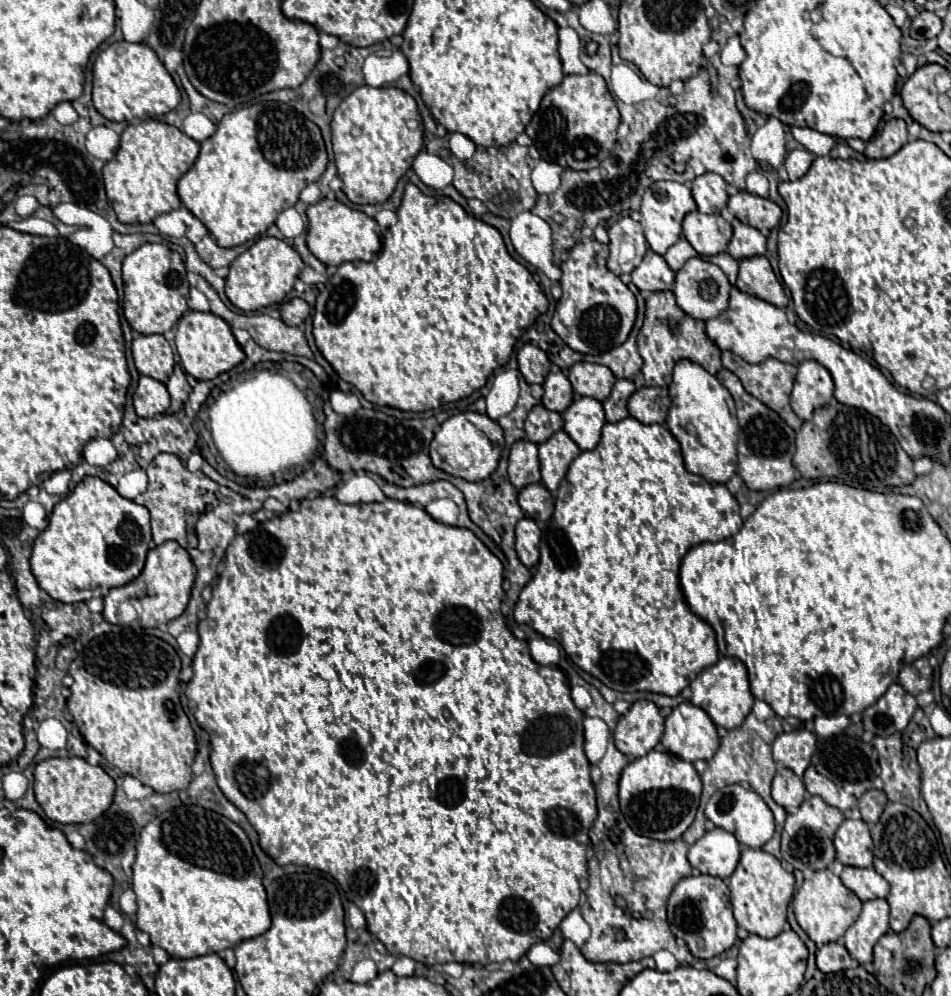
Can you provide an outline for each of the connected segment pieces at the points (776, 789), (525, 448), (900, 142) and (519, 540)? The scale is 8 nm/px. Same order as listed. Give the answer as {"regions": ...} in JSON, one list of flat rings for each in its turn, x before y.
{"regions":[[[779,767,777,769,777,775,773,779,773,799,783,805,785,809,797,809,803,799,805,799,805,785,803,781,793,773,789,771,787,767]],[[521,439,511,445,509,455,509,479,511,483,521,489,531,483,539,483,539,457,537,457,537,445,533,441]],[[889,119,879,135,867,141,865,155,873,159,885,159,897,153,907,143,907,123,903,119]],[[523,517,515,527,515,549,525,567,533,567,539,561,539,537,541,531,531,517]]]}

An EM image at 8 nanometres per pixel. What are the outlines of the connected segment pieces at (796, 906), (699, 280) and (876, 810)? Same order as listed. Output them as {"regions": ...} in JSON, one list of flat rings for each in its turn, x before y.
{"regions":[[[829,869,817,871,811,879,807,879,793,899,793,911,795,911,797,923,811,937,815,945,825,945,829,941,837,941,839,937,843,937,845,929,853,925,855,919,859,917,861,905,863,905,861,899,853,891,849,891,841,883,841,879]],[[699,257,689,259,679,271,677,271,677,281,675,281,675,297,677,297,677,305,691,317,695,319,713,319,717,315,721,315,727,309,727,301,729,301,729,291,731,291,731,283,727,279,727,275,713,263,703,261]],[[871,789,867,791,863,797,861,797,861,803,859,803,859,811,861,811,861,817,867,821,867,823,877,823,877,819,881,817,881,811,887,803,887,795,879,789]]]}

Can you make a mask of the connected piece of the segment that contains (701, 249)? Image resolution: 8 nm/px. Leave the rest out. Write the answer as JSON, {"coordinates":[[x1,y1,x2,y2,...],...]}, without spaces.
{"coordinates":[[691,211,683,219,683,237,699,255,711,257,727,251,731,225,721,215,703,215,699,211]]}

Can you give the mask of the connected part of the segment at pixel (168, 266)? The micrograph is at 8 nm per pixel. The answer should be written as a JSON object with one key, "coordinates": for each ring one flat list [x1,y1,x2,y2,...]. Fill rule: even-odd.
{"coordinates":[[145,243,137,251,133,251,133,255,127,255,123,263,123,281,123,313,137,333,165,333,189,309,189,281,185,275,185,265,179,253,171,251,165,243]]}

